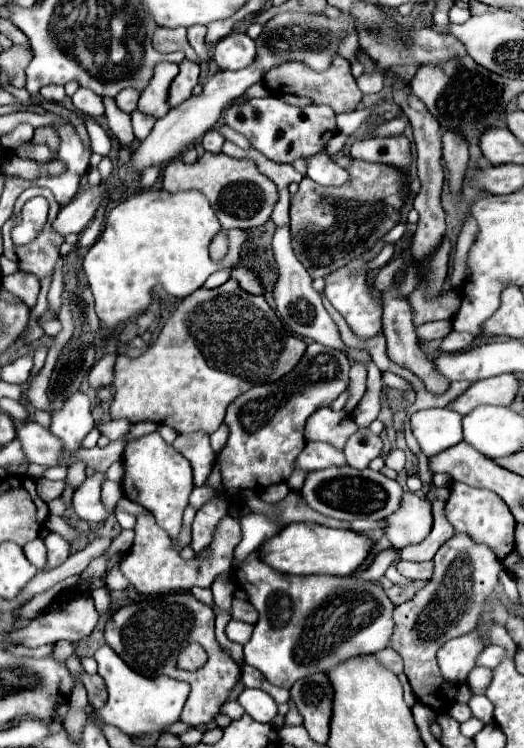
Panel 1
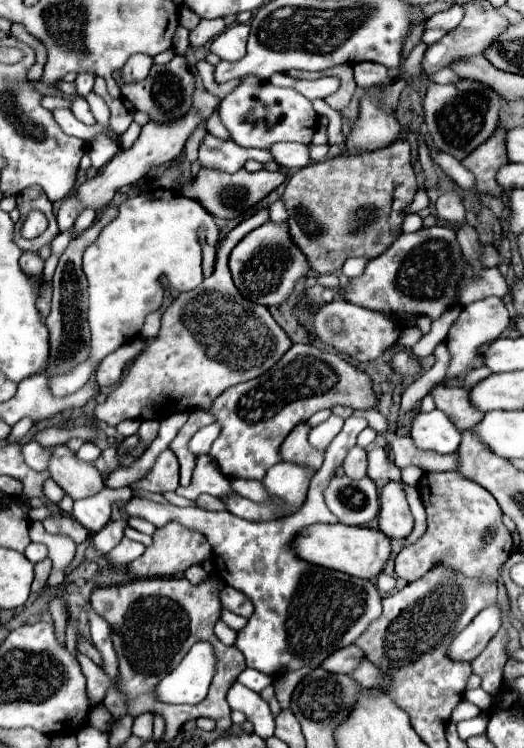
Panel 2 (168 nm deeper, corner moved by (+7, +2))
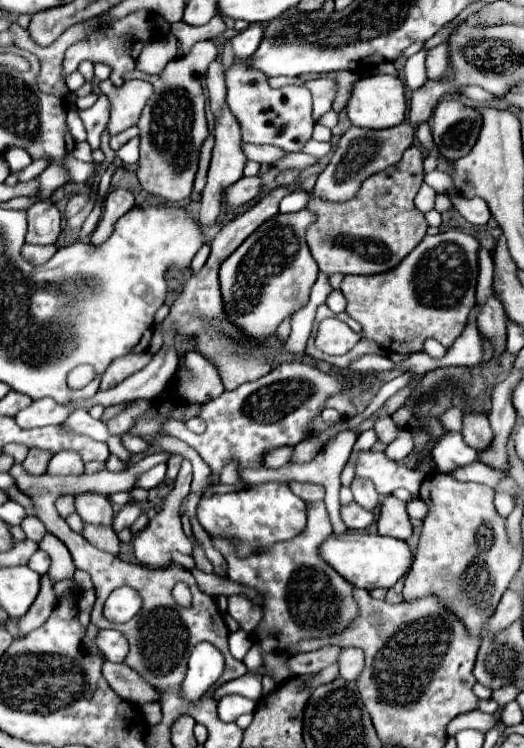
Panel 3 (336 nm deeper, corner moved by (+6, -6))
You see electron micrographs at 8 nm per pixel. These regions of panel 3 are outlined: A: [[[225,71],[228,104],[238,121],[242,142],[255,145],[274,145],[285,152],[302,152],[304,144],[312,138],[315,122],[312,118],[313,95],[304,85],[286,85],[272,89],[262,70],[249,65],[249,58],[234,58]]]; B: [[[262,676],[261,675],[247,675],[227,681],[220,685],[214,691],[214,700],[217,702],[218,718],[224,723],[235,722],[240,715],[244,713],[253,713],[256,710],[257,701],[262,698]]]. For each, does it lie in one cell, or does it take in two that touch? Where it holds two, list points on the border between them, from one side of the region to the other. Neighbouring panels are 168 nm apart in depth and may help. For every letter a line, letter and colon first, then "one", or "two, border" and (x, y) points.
A: one
B: two, border (256, 701), (239, 693), (228, 693), (217, 702)

